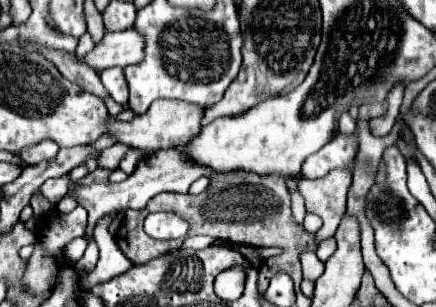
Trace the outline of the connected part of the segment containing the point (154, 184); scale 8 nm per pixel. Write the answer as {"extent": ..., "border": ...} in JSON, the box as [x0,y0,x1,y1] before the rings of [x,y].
{"extent":[73,149,211,271],"border":[[[161,149],[155,153],[147,153],[143,155],[143,159],[139,161],[137,169],[123,181],[123,183],[91,183],[91,185],[81,185],[75,187],[73,197],[77,199],[79,205],[83,205],[89,213],[89,221],[87,221],[87,237],[89,237],[89,247],[85,251],[85,255],[77,261],[79,269],[91,271],[99,259],[99,249],[97,243],[93,239],[93,229],[97,225],[99,219],[103,219],[105,215],[117,213],[117,211],[127,211],[127,209],[145,209],[145,205],[149,203],[149,199],[153,199],[159,193],[165,191],[173,191],[173,193],[187,193],[191,183],[197,181],[203,175],[211,175],[209,169],[203,169],[201,165],[191,165],[183,159],[183,155],[177,149]]]}

